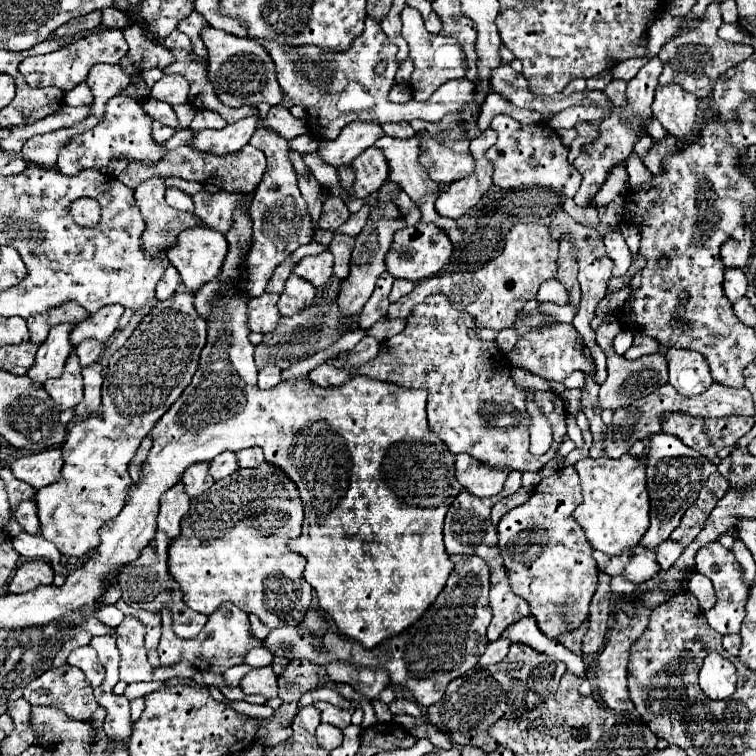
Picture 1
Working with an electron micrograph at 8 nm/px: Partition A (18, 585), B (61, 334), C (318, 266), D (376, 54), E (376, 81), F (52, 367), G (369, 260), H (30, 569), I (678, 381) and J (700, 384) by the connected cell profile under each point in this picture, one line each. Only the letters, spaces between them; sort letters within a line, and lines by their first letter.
A H
B F
C
D E
G
I J

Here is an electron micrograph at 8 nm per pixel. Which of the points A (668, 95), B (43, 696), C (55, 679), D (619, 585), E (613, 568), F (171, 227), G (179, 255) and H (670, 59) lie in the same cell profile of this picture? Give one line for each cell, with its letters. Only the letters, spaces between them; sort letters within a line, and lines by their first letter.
A
B C
D
E
F
G
H

